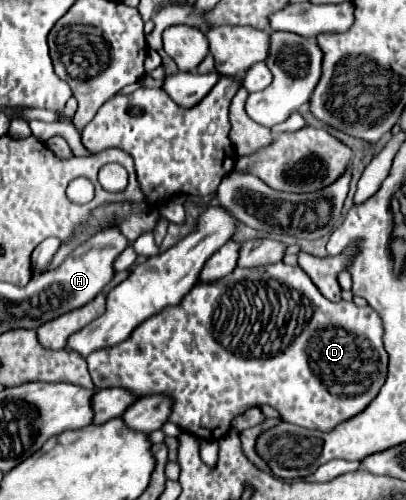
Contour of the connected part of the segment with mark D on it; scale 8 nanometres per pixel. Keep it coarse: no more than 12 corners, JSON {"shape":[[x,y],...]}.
{"shape":[[298,266],[198,282],[96,388],[174,400],[216,442],[246,408],[334,430],[386,380],[382,320]]}

